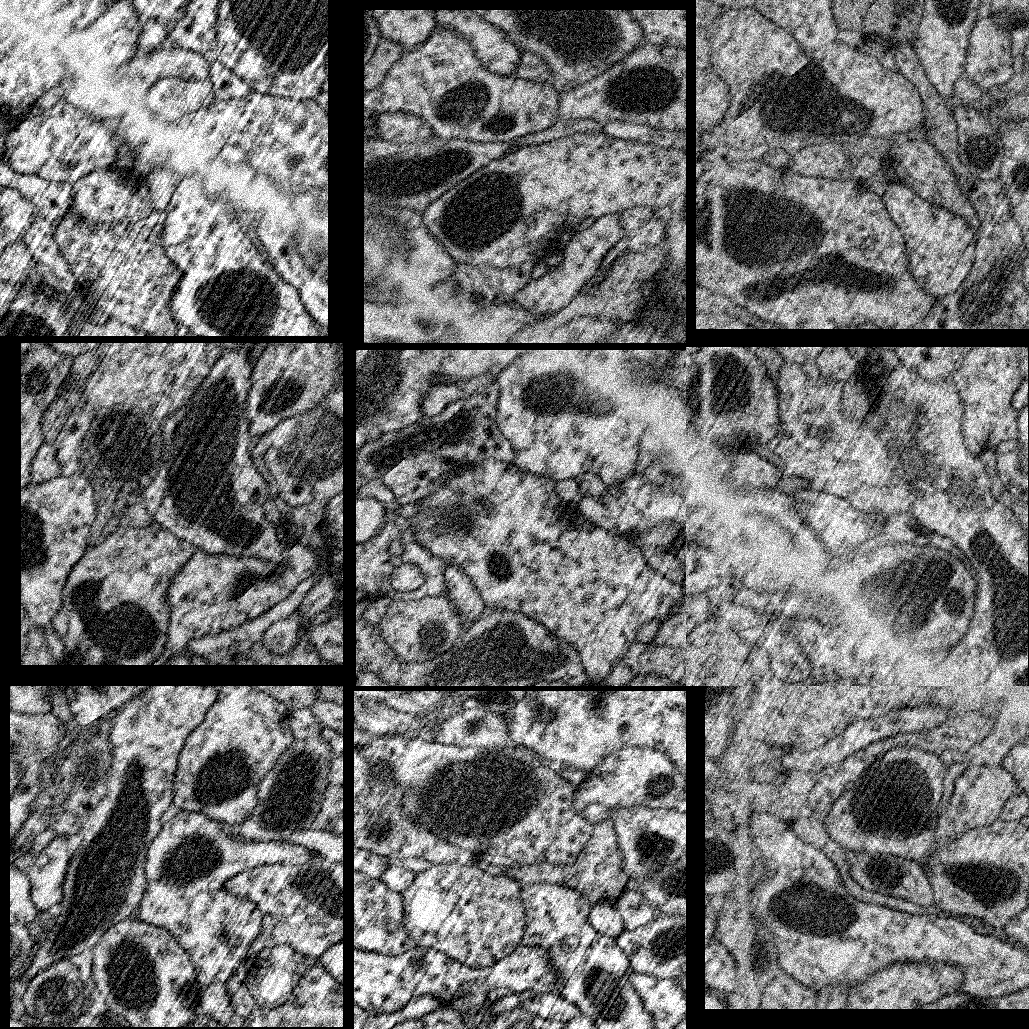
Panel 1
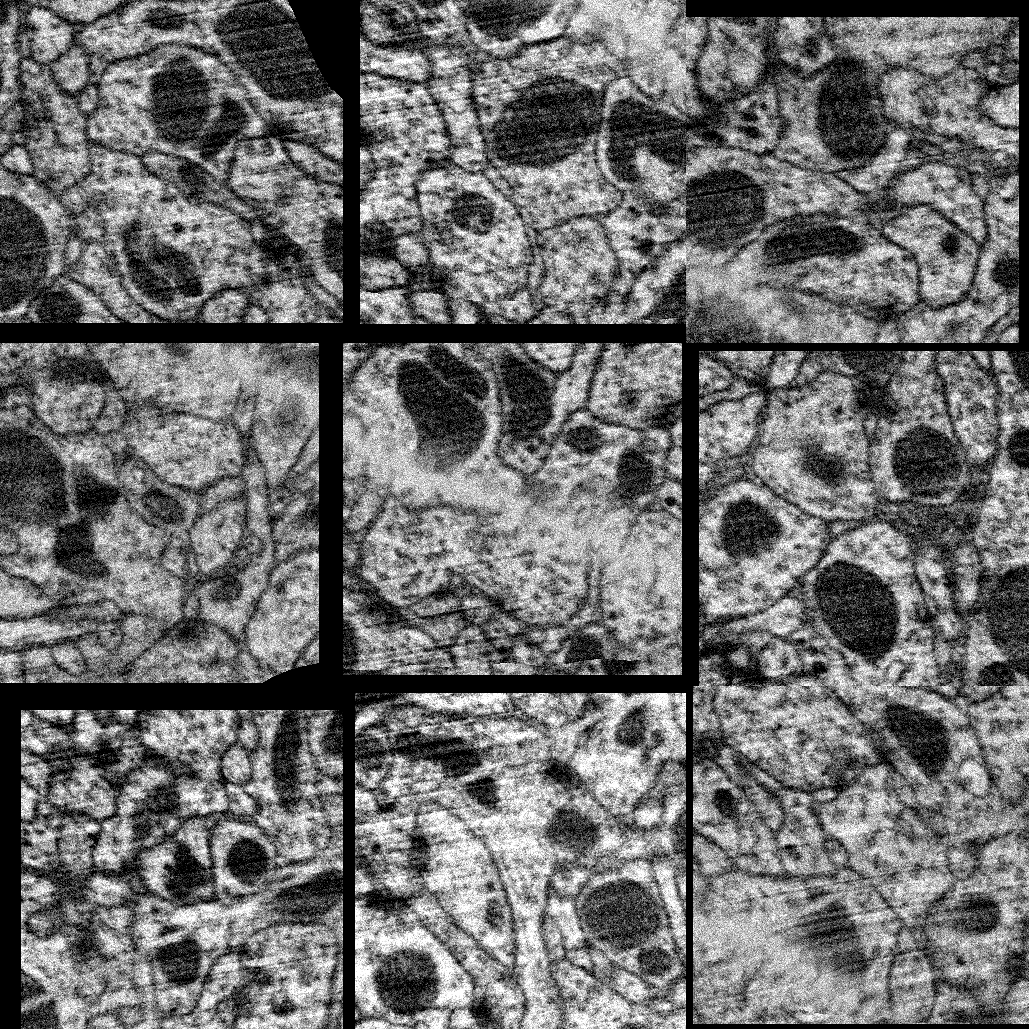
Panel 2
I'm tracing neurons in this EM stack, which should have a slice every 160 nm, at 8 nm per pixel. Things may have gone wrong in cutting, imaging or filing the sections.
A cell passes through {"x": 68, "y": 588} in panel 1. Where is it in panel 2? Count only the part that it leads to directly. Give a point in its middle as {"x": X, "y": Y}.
{"x": 948, "y": 190}

